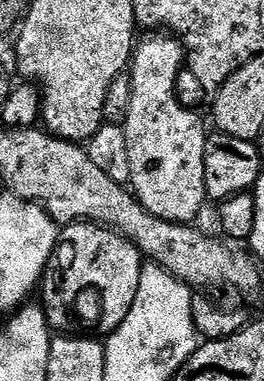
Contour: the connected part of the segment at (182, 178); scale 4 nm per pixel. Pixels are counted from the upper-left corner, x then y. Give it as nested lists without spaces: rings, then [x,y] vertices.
[[[149,33],[145,40],[136,44],[128,68],[129,88],[131,101],[124,121],[125,136],[129,146],[129,160],[131,173],[129,183],[137,200],[155,217],[166,219],[168,223],[194,222],[193,218],[201,211],[201,206],[207,203],[205,193],[205,140],[207,130],[201,124],[201,119],[193,111],[188,111],[177,100],[173,90],[177,87],[177,74],[186,62],[185,48],[181,46],[180,39],[169,33]]]

